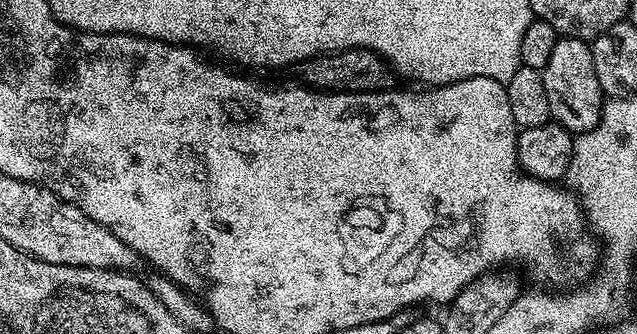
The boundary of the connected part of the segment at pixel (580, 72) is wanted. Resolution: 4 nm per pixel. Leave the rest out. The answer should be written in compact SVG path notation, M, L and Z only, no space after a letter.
M573 36L560 38L542 74L554 123L564 124L572 134L588 132L599 124L605 97L601 82L597 82L597 70L593 70L593 54L588 41L576 40Z

